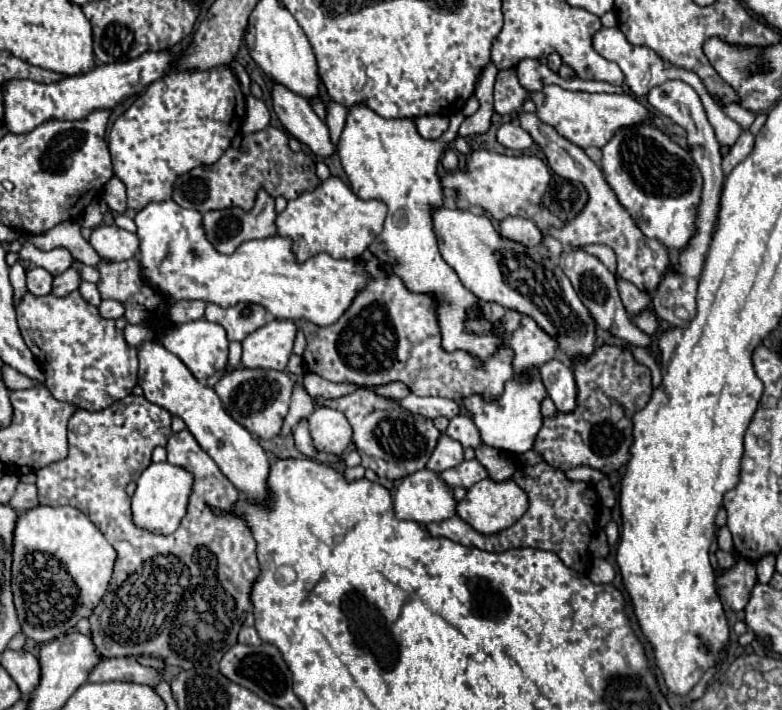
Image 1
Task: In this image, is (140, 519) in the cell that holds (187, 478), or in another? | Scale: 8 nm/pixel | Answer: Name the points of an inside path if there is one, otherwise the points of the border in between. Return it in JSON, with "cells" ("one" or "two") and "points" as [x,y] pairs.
{"cells":"one","points":[[156,508],[145,519]]}

